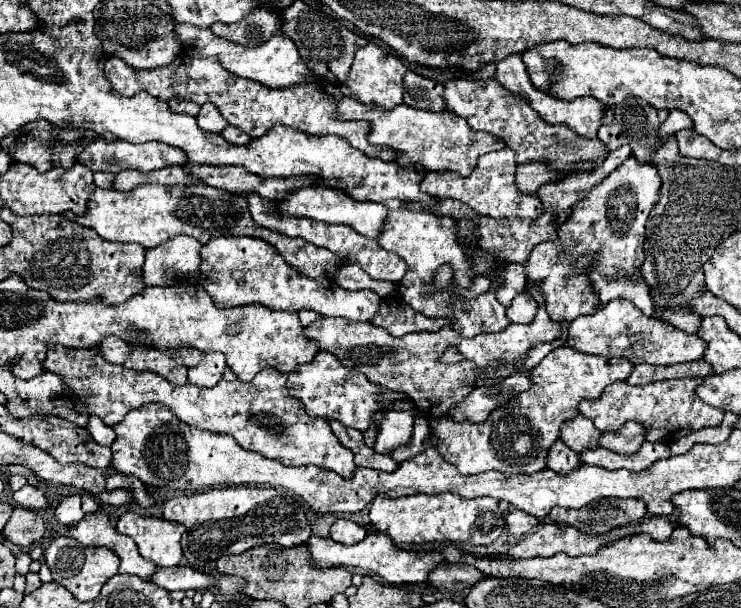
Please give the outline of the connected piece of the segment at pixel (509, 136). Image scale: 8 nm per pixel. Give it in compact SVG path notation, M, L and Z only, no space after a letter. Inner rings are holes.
M454 78L448 80L444 86L446 108L456 116L466 118L470 128L490 132L502 138L506 146L510 146L516 152L518 164L544 162L548 168L554 168L554 172L570 172L574 168L574 162L598 160L608 152L606 144L602 144L598 138L576 136L572 128L566 128L566 124L542 122L538 112L534 112L530 104L522 100L522 96L516 96L514 92L506 90L502 84L498 84L498 80Z

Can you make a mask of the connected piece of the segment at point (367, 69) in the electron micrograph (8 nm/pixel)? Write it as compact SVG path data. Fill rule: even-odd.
M370 42L368 46L358 48L358 52L354 56L354 64L350 68L350 74L344 82L344 86L346 86L346 92L350 98L354 98L362 104L382 106L382 108L390 110L390 108L402 104L402 94L404 94L402 78L406 72L408 72L408 68L402 64L402 60L398 60L394 54L386 52L378 44Z

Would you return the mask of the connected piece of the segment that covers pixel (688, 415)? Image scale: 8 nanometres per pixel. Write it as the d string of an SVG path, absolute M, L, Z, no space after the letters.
M686 376L686 378L664 380L662 384L646 384L646 386L614 382L606 388L606 392L602 392L600 398L582 400L578 412L590 418L600 432L618 432L618 428L634 420L646 428L646 440L670 444L672 440L678 440L690 432L708 426L720 426L724 418L724 410L704 404L696 394L696 388L698 384L702 384L702 380L704 380L702 376Z

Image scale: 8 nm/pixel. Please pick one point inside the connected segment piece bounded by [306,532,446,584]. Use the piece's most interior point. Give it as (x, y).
(377, 553)

